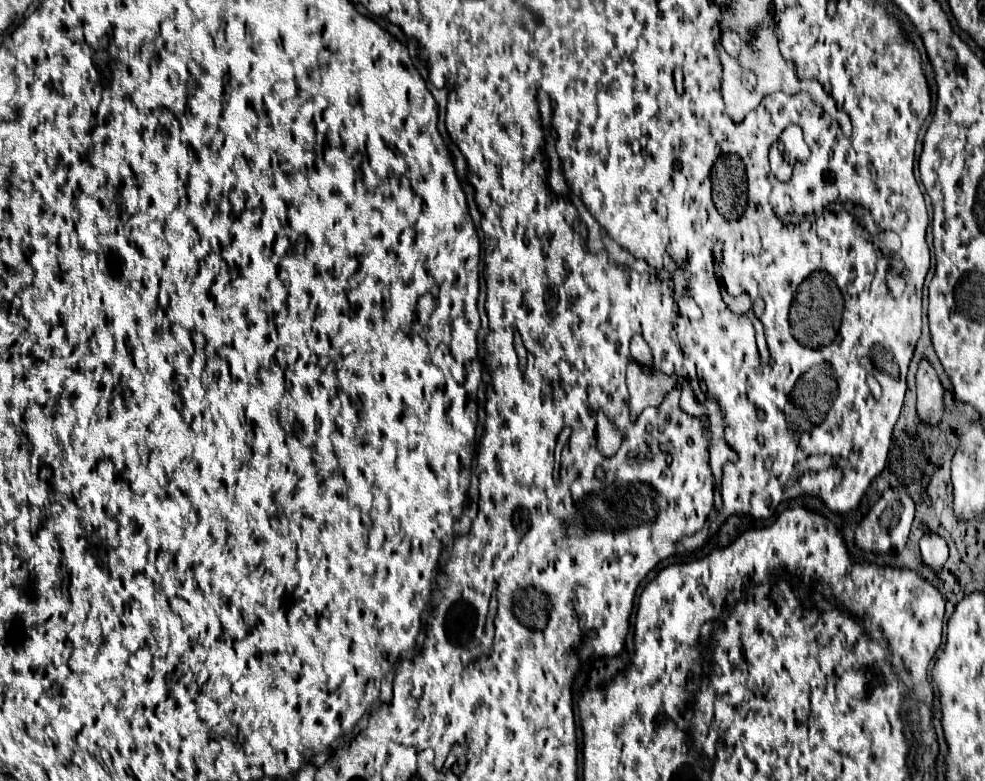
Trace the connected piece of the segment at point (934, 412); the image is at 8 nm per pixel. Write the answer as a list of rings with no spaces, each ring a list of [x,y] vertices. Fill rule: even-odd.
[[[923,359],[917,371],[917,411],[919,417],[931,425],[939,425],[943,419],[943,387],[935,369]]]

